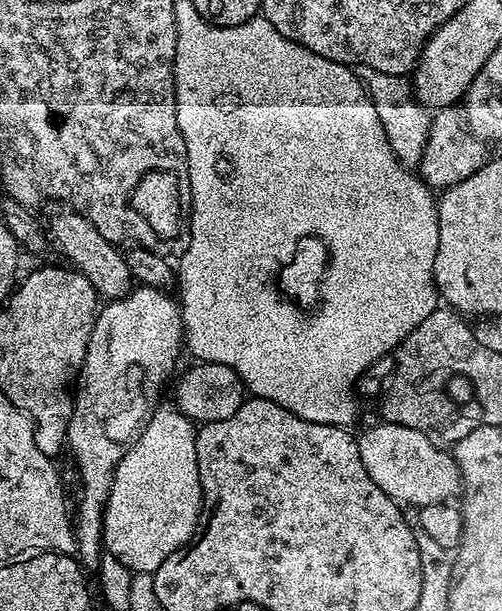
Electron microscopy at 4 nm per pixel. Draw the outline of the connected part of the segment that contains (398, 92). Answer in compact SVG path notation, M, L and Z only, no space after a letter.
M362 64L356 65L354 72L364 85L372 100L372 105L375 106L375 112L379 115L383 129L385 129L388 145L391 146L397 160L410 170L418 167L423 147L427 142L431 116L428 109L416 100L412 93L410 81L406 77L380 73L379 70Z

